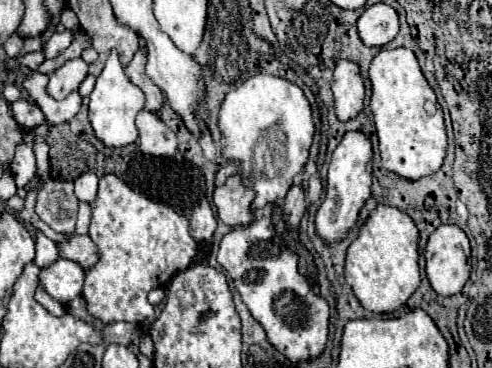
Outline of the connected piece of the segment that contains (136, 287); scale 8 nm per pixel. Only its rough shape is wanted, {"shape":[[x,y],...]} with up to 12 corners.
{"shape":[[99,179],[93,317],[147,321],[147,293],[197,257],[189,219]]}

